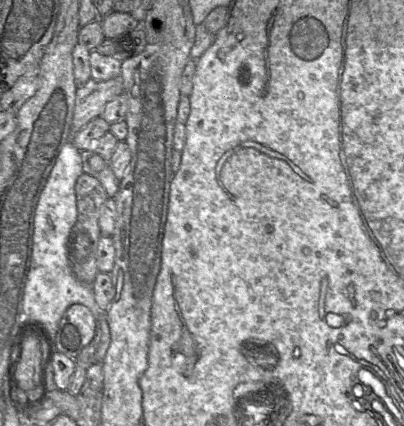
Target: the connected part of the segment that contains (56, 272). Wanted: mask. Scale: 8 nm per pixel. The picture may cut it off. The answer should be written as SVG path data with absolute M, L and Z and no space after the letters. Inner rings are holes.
M71 141L62 147L40 194L33 220L31 259L24 287L20 323L24 320L37 321L45 326L50 334L57 333L63 314L73 304L82 304L89 308L97 322L100 321L100 315L106 312L97 305L92 286L80 282L74 276L67 256L68 238L77 220L75 185L78 177L83 174L80 152Z

